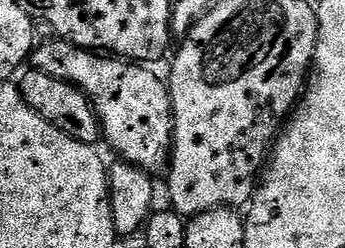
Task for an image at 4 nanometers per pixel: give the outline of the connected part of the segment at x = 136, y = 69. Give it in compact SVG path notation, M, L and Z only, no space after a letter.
M55 39L52 41L43 41L41 44L35 48L34 52L30 54L29 64L33 66L35 70L39 73L47 73L52 75L56 79L61 81L69 81L70 84L75 85L78 90L83 93L84 96L90 100L90 106L94 108L94 114L98 117L98 123L100 126L101 136L104 141L107 141L116 152L119 153L121 160L128 165L135 165L141 169L147 171L155 171L154 169L165 170L167 168L168 162L170 160L170 151L174 148L174 112L172 111L172 103L170 102L170 90L168 88L167 82L162 81L153 73L153 68L147 67L142 63L131 63L125 59L115 59L110 55L99 55L97 52L88 49L77 49L71 41L64 41L61 39Z

